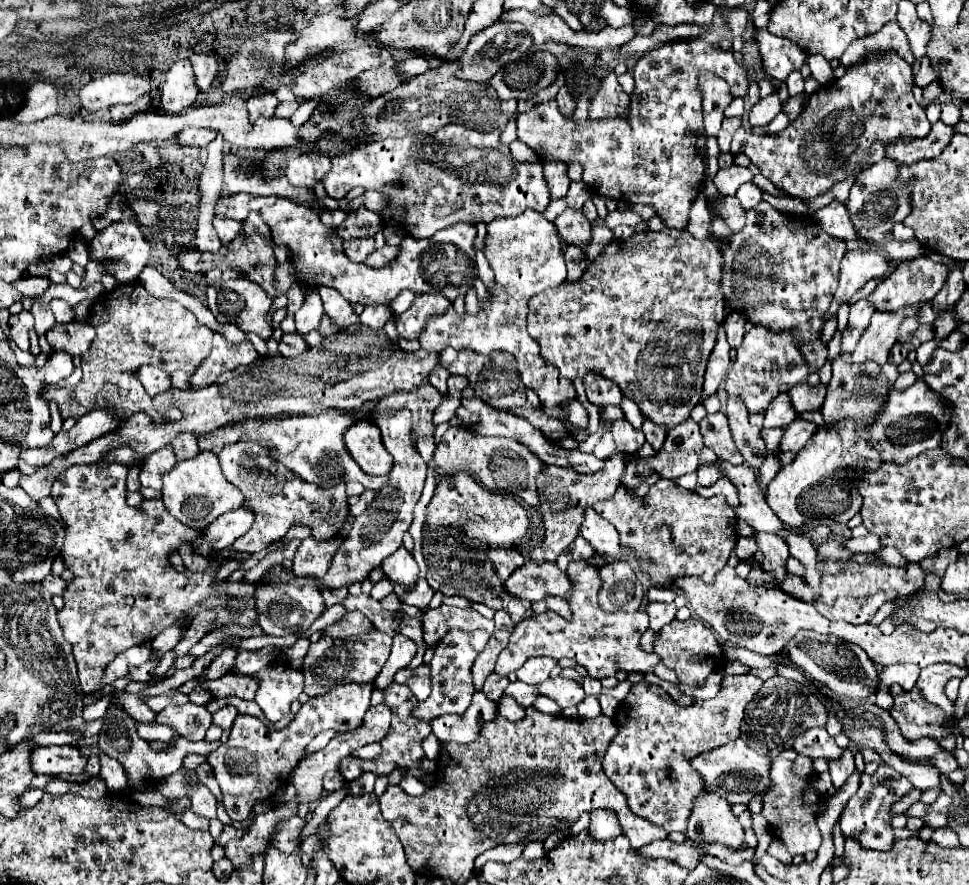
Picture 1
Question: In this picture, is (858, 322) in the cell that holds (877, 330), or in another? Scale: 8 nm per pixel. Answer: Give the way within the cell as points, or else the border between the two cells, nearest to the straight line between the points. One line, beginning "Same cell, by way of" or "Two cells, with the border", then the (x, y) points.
Two cells, with the border (851, 354), (855, 351), (860, 337), (868, 328), (872, 315), (877, 310)

